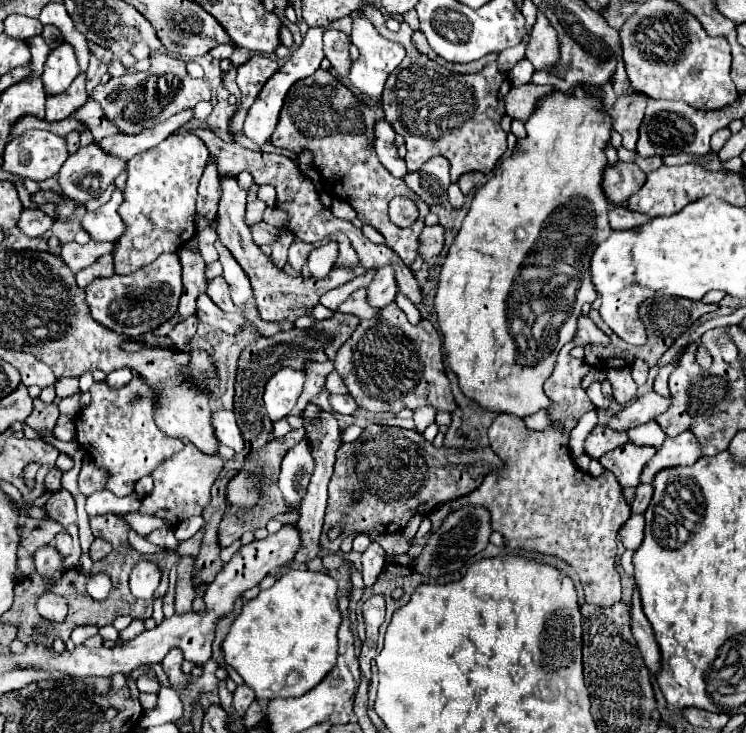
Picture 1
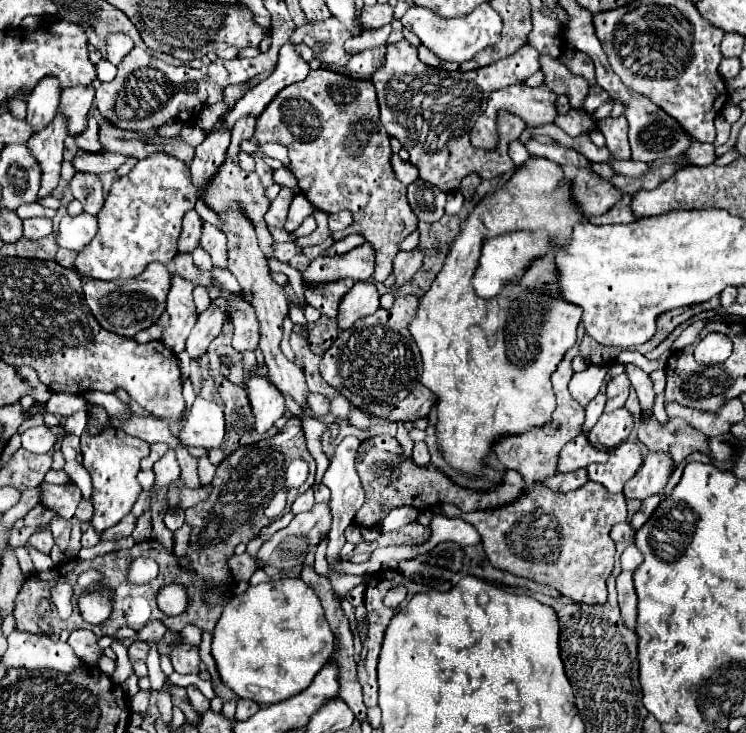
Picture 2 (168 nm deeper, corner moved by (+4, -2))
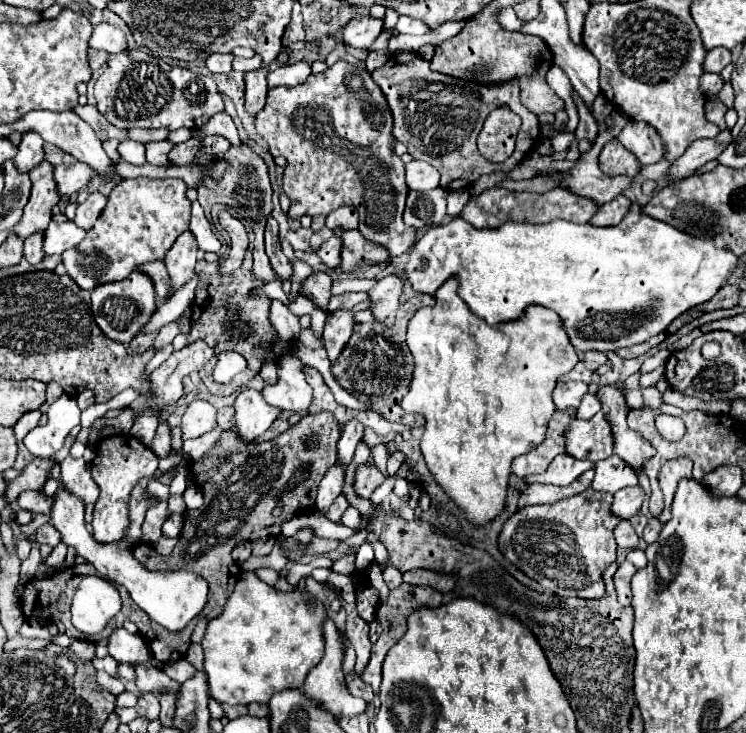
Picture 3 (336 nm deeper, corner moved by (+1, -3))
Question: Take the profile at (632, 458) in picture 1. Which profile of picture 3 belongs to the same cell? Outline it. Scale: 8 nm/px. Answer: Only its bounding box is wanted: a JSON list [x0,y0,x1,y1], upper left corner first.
[592,455,638,493]

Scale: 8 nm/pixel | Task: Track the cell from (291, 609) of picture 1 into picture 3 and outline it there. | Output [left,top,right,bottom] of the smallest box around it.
[202,573,326,703]

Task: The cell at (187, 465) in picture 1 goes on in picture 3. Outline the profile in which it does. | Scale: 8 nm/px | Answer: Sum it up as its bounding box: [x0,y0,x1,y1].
[152,423,170,459]

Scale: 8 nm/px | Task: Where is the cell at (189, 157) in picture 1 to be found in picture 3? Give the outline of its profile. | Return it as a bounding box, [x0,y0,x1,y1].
[62,177,190,289]

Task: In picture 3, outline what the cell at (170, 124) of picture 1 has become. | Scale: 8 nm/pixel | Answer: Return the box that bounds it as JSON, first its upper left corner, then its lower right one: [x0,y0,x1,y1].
[54,163,96,195]

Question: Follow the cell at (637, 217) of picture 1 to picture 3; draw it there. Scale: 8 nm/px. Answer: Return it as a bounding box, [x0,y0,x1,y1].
[590,195,632,227]

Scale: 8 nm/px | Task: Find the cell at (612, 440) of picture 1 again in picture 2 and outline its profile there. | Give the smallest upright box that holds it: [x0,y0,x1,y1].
[557,434,609,474]

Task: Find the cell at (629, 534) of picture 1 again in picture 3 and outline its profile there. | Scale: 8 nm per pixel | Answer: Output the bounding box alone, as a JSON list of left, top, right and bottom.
[614,521,638,549]

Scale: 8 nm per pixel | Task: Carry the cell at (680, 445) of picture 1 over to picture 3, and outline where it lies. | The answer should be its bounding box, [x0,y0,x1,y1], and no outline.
[612,485,646,519]

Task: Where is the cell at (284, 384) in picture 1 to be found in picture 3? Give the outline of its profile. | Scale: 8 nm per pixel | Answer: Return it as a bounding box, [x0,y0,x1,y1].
[234,389,280,441]

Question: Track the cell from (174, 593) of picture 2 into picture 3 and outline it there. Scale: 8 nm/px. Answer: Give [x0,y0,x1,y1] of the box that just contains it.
[50,487,208,631]

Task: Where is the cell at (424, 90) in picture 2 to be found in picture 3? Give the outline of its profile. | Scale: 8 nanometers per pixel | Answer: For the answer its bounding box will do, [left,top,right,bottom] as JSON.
[372,53,538,189]

